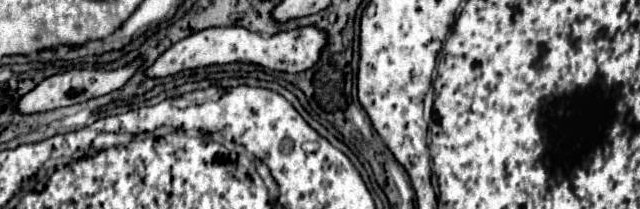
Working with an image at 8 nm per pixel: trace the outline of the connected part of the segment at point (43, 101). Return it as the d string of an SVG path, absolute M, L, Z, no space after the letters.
M137 57L131 63L127 63L125 67L119 67L119 69L113 69L113 71L103 71L103 69L71 69L71 71L47 77L45 81L41 81L31 93L27 93L19 101L17 109L21 113L41 113L41 111L51 111L51 109L57 109L57 107L75 105L75 103L83 103L83 101L93 99L93 97L107 95L107 93L123 87L135 75L135 71L141 65L143 65L143 59Z

